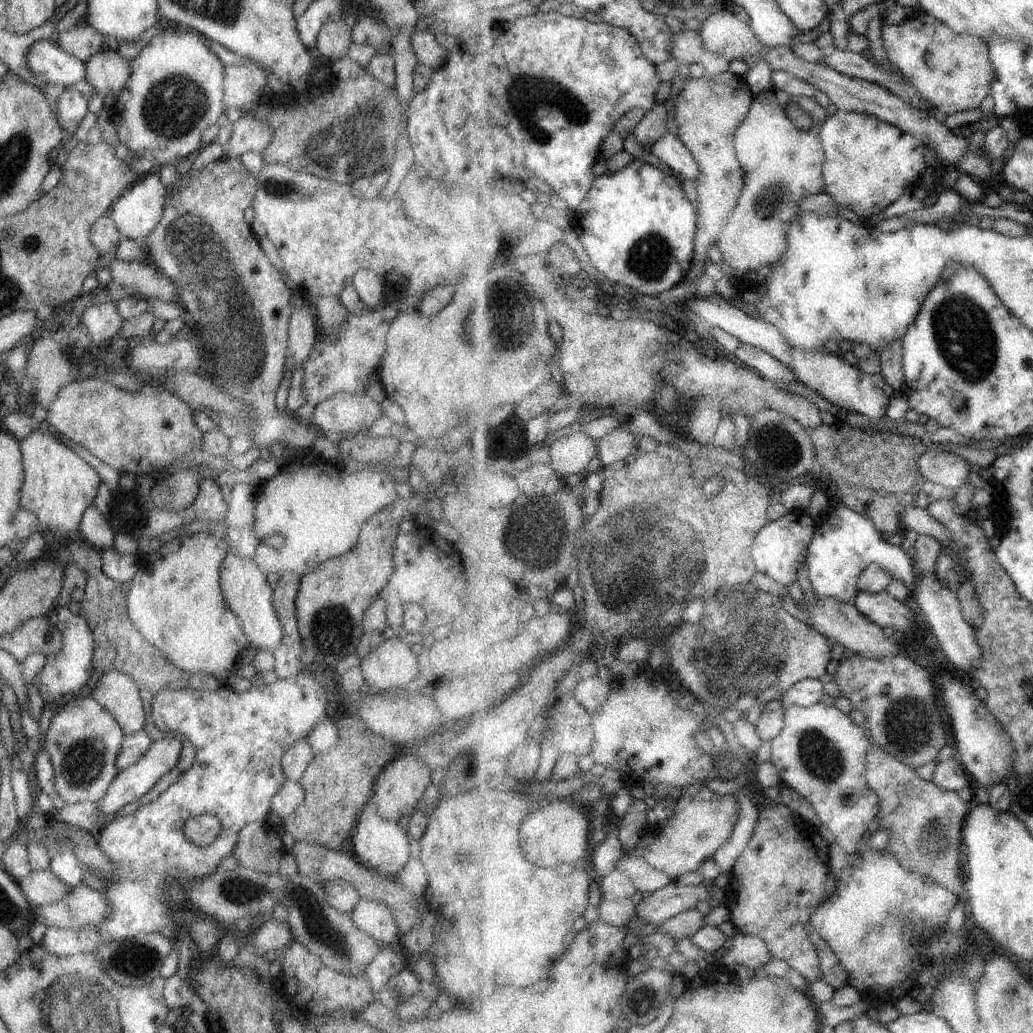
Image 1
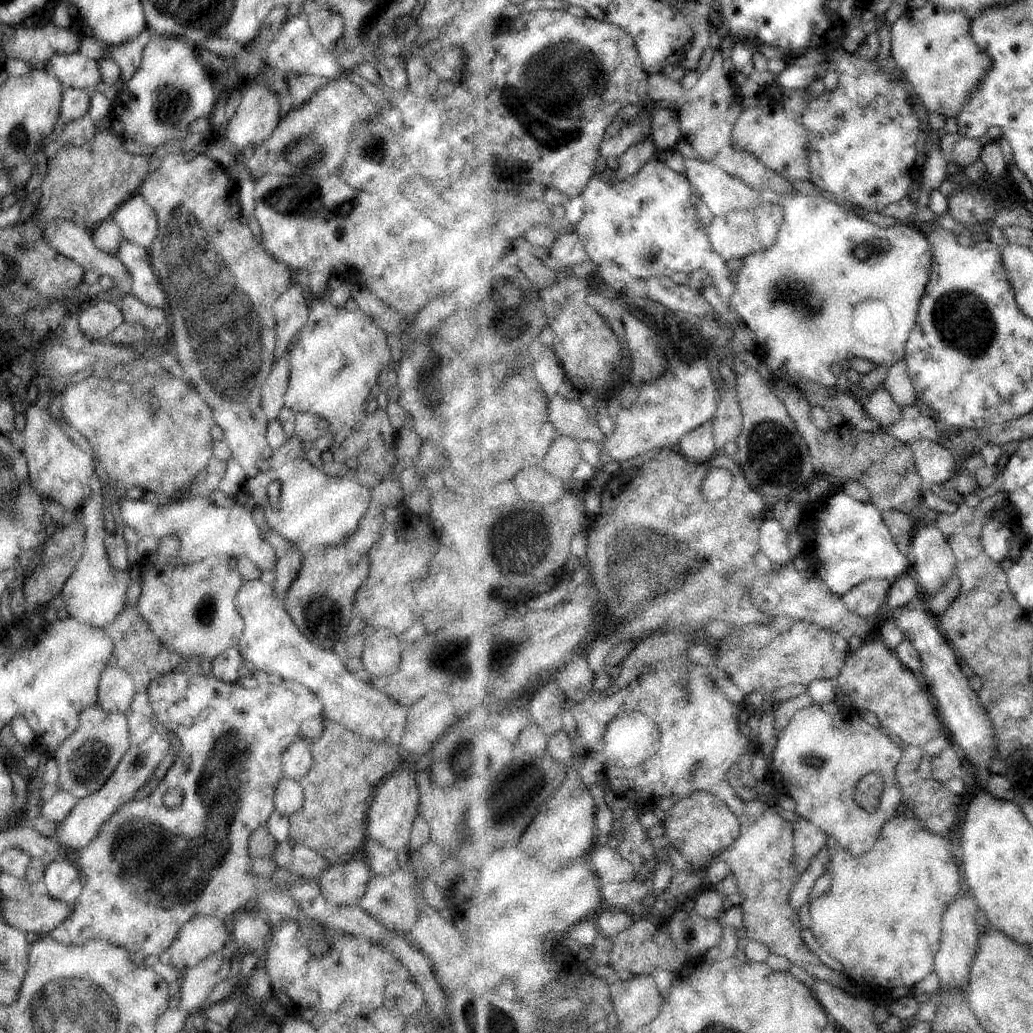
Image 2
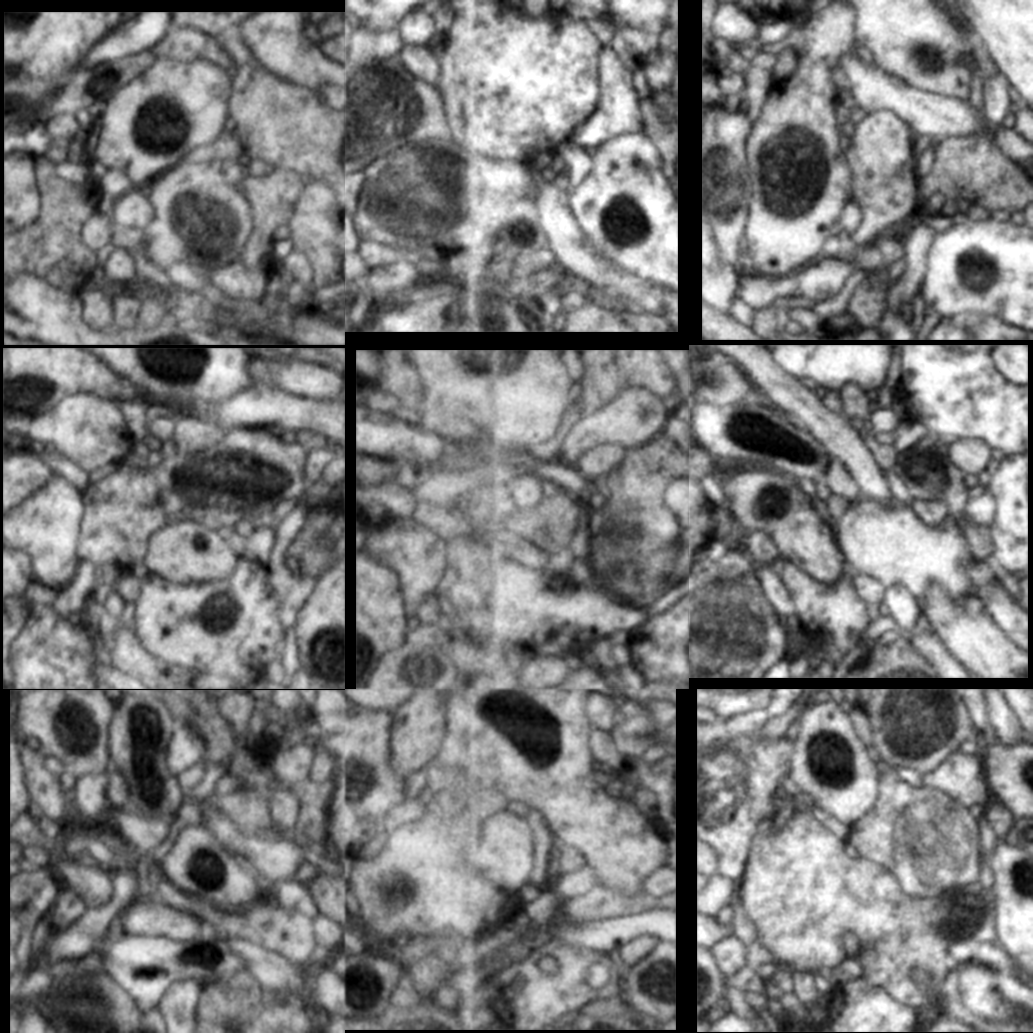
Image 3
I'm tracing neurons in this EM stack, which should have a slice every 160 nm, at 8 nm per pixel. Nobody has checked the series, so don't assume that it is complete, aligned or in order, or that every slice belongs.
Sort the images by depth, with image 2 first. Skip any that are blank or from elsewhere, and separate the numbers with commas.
2, 1, 3

